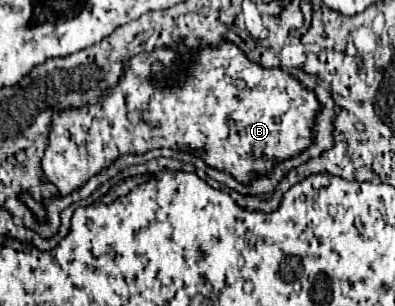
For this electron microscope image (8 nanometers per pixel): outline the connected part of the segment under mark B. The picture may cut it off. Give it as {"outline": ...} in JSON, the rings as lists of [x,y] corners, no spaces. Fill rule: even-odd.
{"outline":[[[222,41],[222,45],[218,45],[218,49],[198,49],[198,53],[190,53],[188,57],[190,59],[186,63],[178,63],[176,61],[178,53],[174,53],[174,49],[154,49],[150,53],[134,55],[134,57],[130,57],[130,61],[126,61],[126,73],[122,73],[122,81],[118,81],[118,85],[114,85],[114,89],[110,89],[110,93],[106,93],[106,97],[102,97],[102,101],[98,101],[98,105],[84,105],[84,107],[78,107],[78,109],[62,109],[62,113],[54,113],[54,121],[50,125],[48,147],[46,147],[44,157],[40,161],[40,167],[44,171],[44,181],[50,181],[52,185],[56,185],[58,191],[60,191],[60,197],[64,197],[64,195],[70,195],[72,191],[80,189],[82,185],[86,185],[94,175],[98,175],[104,169],[108,169],[120,155],[128,155],[128,153],[144,155],[144,153],[148,153],[152,149],[164,149],[164,147],[170,147],[170,149],[178,151],[182,147],[182,151],[196,151],[196,149],[200,151],[200,149],[204,149],[204,163],[208,167],[214,167],[216,171],[224,171],[224,173],[232,175],[238,183],[252,185],[252,181],[256,177],[268,175],[276,167],[276,163],[296,157],[296,155],[300,155],[304,149],[308,149],[312,145],[312,139],[314,139],[312,127],[314,127],[314,119],[322,111],[322,103],[318,101],[314,91],[306,89],[296,77],[292,77],[290,73],[286,73],[282,69],[266,69],[260,63],[250,61],[244,55],[244,51],[238,49],[230,41]],[[156,61],[160,61],[162,67],[164,67],[164,71],[160,75],[152,73],[152,65]],[[182,69],[184,69],[184,79],[178,77],[178,73]]]}

